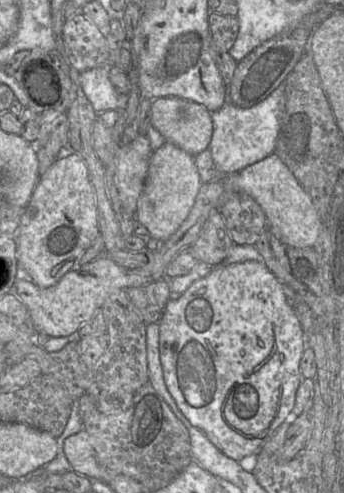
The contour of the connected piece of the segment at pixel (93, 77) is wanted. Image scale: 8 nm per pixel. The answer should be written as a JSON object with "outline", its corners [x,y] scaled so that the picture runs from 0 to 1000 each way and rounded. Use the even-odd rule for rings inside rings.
{"outline":[[[311,134],[235,146],[230,166],[282,229],[311,223],[363,223],[369,193],[346,191],[326,172]]]}

